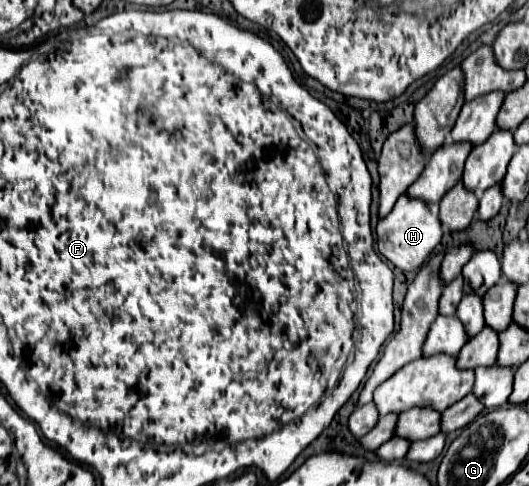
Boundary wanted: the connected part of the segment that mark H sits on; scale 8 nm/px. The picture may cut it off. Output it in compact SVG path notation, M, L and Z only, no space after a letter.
M402 195L388 217L378 221L376 227L378 235L378 249L380 253L398 269L402 271L418 271L422 263L428 259L428 255L434 251L434 247L442 239L442 225L438 221L438 211L434 207L426 205L424 201L414 201Z

